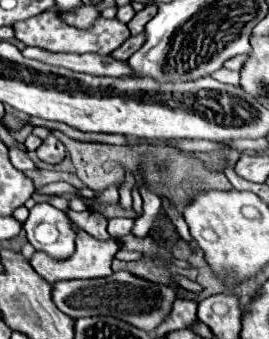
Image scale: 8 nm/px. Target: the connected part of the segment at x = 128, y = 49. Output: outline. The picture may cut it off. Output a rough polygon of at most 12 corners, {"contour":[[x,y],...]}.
{"contour":[[144,34],[130,36],[112,52],[114,58],[126,62],[144,44]]}

